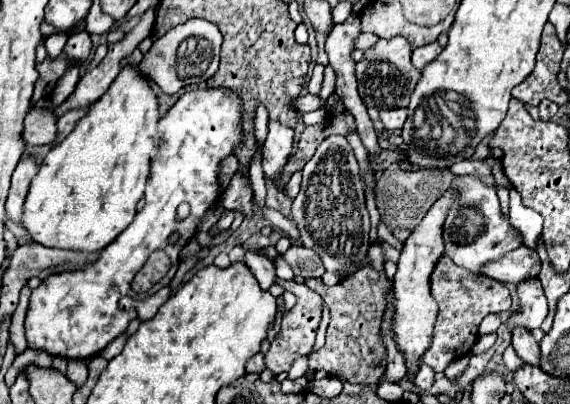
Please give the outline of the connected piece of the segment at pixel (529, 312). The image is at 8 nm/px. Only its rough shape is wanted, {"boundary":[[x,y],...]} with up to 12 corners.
{"boundary":[[540,280],[516,286],[520,308],[508,318],[508,330],[540,328],[548,314]]}

